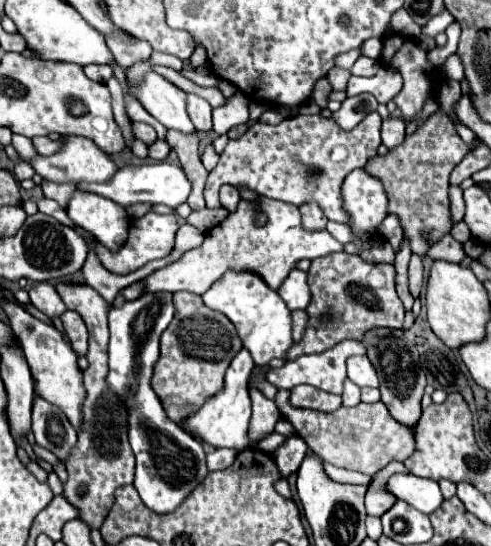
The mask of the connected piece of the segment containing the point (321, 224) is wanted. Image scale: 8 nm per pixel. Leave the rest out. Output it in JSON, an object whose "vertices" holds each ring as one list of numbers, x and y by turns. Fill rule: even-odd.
{"vertices":[[307,203,299,207,301,215,303,215,303,229,305,231,323,231,327,225,327,217,323,215,323,211,319,209,319,205,315,203]]}

